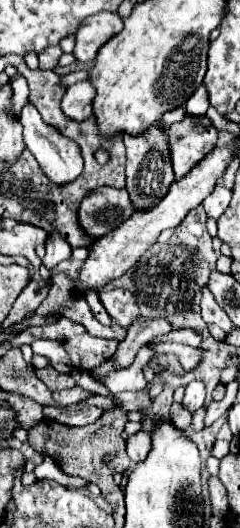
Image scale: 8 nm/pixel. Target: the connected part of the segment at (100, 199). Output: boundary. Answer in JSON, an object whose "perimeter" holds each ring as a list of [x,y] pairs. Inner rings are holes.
{"perimeter":[[[98,187],[80,201],[78,223],[88,237],[100,239],[122,225],[132,213],[134,207],[130,205],[126,189]]]}

